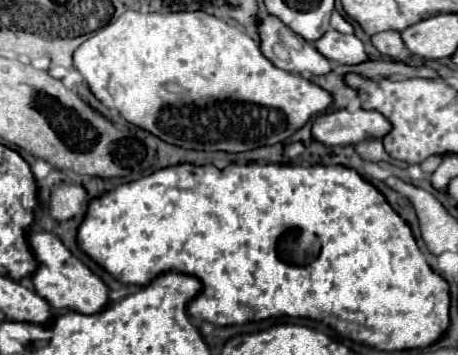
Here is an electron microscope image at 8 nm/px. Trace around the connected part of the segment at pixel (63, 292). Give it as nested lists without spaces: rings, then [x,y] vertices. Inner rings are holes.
[[[30,232],[30,246],[34,248],[34,256],[38,260],[38,272],[32,276],[36,294],[42,296],[54,308],[66,308],[82,314],[94,314],[106,310],[110,304],[108,286],[86,266],[82,264],[52,232]]]

